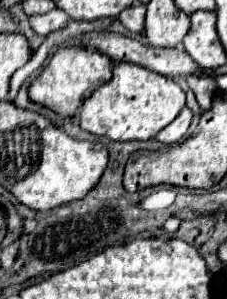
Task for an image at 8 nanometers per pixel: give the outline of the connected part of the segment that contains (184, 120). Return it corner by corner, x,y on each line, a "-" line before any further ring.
183,107
183,111
175,117
175,121
171,121
165,129
161,129
155,135
155,139
161,141
161,143
167,143
167,145
179,143
185,137
185,133
189,129
189,123
191,123
191,111
187,107

